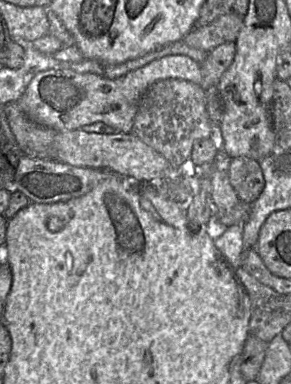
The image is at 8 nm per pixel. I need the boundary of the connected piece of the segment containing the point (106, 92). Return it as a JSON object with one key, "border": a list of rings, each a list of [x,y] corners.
{"border":[[[169,55],[116,79],[93,73],[78,73],[71,69],[42,71],[33,77],[16,102],[32,121],[57,132],[103,122],[121,133],[130,133],[141,97],[152,84],[164,79],[181,79],[197,85],[202,83],[197,62],[184,55]]]}

